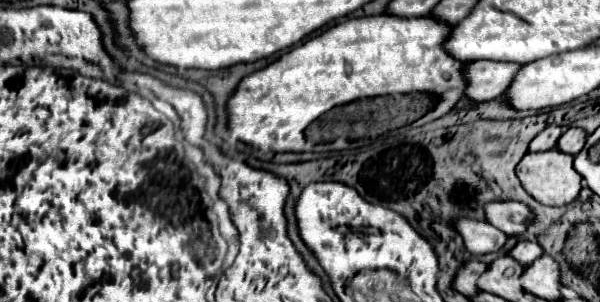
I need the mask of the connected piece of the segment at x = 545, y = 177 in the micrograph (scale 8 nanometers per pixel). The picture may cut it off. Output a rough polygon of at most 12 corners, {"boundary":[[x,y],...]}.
{"boundary":[[528,152],[516,166],[524,190],[546,206],[566,206],[582,176],[574,158]]}

